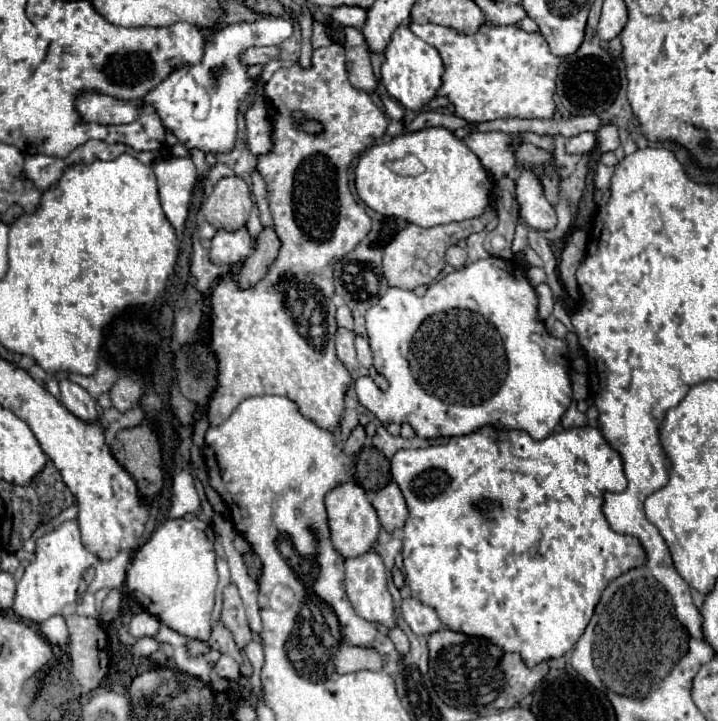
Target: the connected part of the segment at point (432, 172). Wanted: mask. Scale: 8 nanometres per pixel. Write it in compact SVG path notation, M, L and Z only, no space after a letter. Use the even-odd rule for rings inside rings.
M429 127L373 145L359 157L355 173L357 195L369 209L419 227L447 225L483 215L493 189L479 157L445 127ZM387 163L391 163L390 169Z

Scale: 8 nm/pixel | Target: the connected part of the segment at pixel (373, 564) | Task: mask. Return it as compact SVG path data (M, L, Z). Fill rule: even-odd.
M365 553L361 557L345 559L345 585L347 585L347 597L355 609L355 613L371 623L381 623L385 627L395 627L393 617L393 599L387 591L387 575L385 565L377 553Z

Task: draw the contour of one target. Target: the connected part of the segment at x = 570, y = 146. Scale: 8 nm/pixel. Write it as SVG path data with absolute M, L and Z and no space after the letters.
M581 133L567 141L567 151L569 153L587 153L595 147L595 143L597 143L595 133Z

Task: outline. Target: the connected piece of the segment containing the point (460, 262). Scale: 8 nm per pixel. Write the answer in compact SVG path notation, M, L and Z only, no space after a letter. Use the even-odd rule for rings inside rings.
M453 245L449 251L447 251L447 263L453 265L453 267L463 267L467 263L467 251L459 245Z

